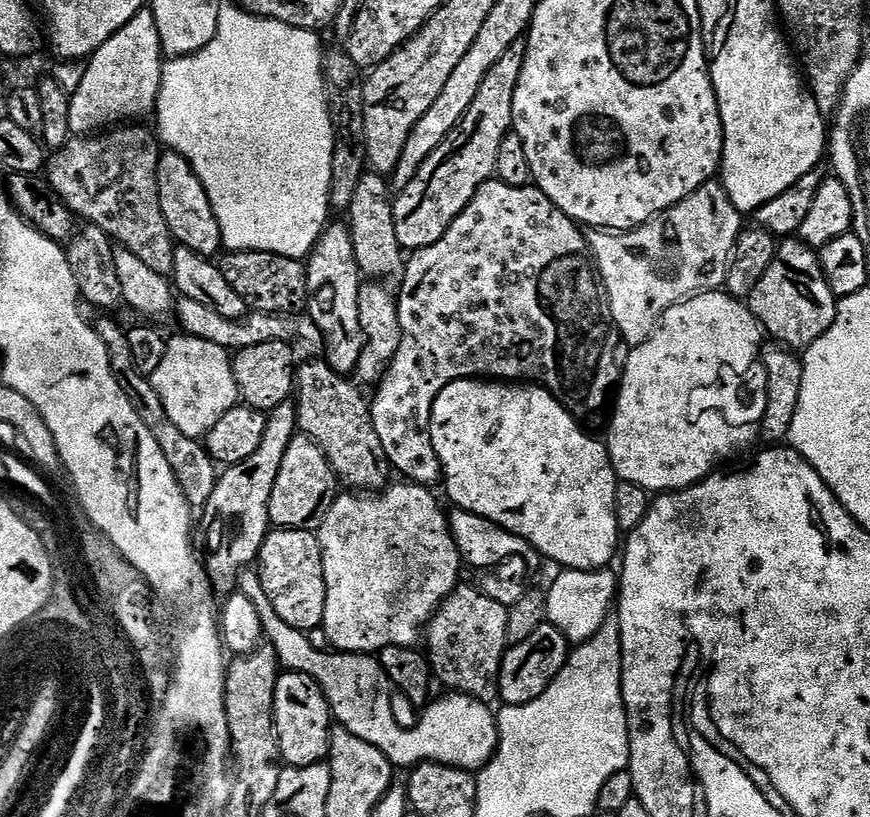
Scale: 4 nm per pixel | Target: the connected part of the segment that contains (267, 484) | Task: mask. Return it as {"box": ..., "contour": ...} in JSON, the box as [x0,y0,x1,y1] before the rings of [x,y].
{"box":[206,400,299,580],"contour":[[[287,400],[276,405],[269,416],[264,424],[258,450],[242,463],[229,465],[217,477],[213,494],[208,499],[208,505],[216,510],[216,520],[210,528],[208,540],[212,558],[206,566],[211,575],[216,574],[226,580],[236,577],[238,572],[251,563],[253,565],[260,557],[261,546],[272,528],[269,502],[274,481],[281,469],[289,442],[298,432],[299,411],[293,401]]]}

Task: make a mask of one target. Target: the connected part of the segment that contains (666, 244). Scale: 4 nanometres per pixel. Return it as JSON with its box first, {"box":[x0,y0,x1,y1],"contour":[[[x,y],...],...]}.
{"box":[590,182,742,338],"contour":[[[709,182],[673,208],[667,208],[660,215],[652,217],[646,224],[633,227],[623,234],[613,234],[608,230],[597,231],[597,236],[591,237],[590,248],[603,283],[612,284],[610,300],[614,305],[614,319],[621,337],[628,338],[632,328],[643,320],[659,321],[664,313],[674,305],[684,303],[689,296],[719,289],[723,285],[720,283],[734,272],[734,261],[742,239],[740,219],[742,213],[736,208],[723,183]]]}

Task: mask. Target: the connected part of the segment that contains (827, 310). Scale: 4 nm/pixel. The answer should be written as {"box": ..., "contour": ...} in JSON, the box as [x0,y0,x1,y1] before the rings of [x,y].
{"box":[754,239,838,346],"contour":[[[789,239],[785,243],[789,244],[779,249],[779,262],[772,264],[771,269],[755,283],[754,311],[761,325],[771,335],[773,332],[778,339],[785,340],[785,345],[812,346],[832,330],[838,311],[838,297],[824,273],[821,257],[817,253],[815,256],[812,253],[815,251],[807,243],[797,240]]]}

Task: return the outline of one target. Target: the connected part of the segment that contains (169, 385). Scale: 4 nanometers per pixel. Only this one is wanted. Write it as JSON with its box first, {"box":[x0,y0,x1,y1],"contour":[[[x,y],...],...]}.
{"box":[150,335,242,440],"contour":[[[179,335],[168,340],[162,366],[150,377],[150,384],[162,398],[167,419],[188,437],[200,440],[207,437],[221,417],[237,407],[242,395],[229,349],[198,336]]]}

